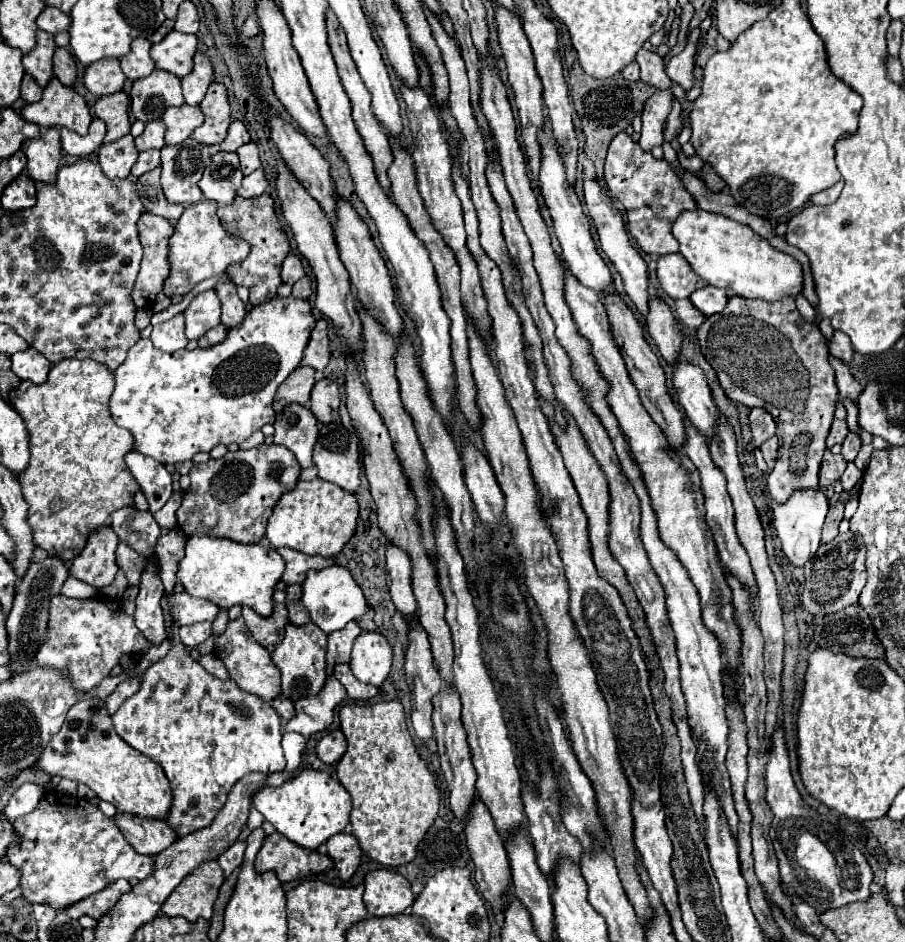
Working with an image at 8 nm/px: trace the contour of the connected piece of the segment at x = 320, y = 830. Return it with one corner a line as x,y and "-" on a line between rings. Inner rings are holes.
305,767
297,777
285,781
281,787
263,787
253,795
253,807
285,837
305,849
317,849
329,837
341,833
349,823
351,795
337,781
337,777

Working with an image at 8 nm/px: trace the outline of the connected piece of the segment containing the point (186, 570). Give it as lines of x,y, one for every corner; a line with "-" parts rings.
193,535
185,543
185,557
179,561
177,581
193,597
209,599
219,607
247,605
263,617
273,611
273,589
285,569
283,559
275,549
265,549
257,543
243,545
231,539
213,539
209,535

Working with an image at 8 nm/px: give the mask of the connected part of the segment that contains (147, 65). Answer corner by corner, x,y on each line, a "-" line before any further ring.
137,37
131,43
131,51
119,59
121,69
123,69
127,79
135,81
135,79
147,77
155,69
153,59
149,57
149,49
151,49
151,43
147,39
143,39
143,37

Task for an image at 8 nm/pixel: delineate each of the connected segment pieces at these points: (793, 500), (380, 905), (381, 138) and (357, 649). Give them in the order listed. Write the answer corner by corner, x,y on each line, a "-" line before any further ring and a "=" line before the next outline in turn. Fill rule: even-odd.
795,489
785,503
773,501
771,509
773,509
773,527
777,531
777,537
781,539
785,557
793,565
803,567
815,555
821,541
821,527
829,509
825,493
821,489
=
375,869
365,875
365,907
373,917
397,915
411,907
415,895
411,897
409,881
391,871
391,869
=
327,11
327,33
329,33
329,45
331,45
331,51
333,51
337,69
339,69
341,83
343,83
343,87
345,87
345,93
349,95
349,101
351,101
353,121
355,121
357,133
361,135
363,145
365,145
369,157
373,159
373,169
375,169
375,175
377,175
377,181
379,181
381,189
385,191
387,197
391,197
391,181
389,181
389,177
387,177
387,169
389,169
389,165
393,163
393,149
391,149
389,139
387,139
387,135
385,135
385,129
381,127
381,123
377,123
377,117
375,117
373,111
371,111
371,99
369,99
367,87
361,83
361,77
357,75
357,67
355,67
355,63
353,63
353,59
351,59
351,55
349,55
345,31
343,31
343,27
339,25
339,19
337,19
337,15
335,15
333,11
=
363,631
353,643
349,665
361,683
379,687
391,671
391,657
393,651
381,633

